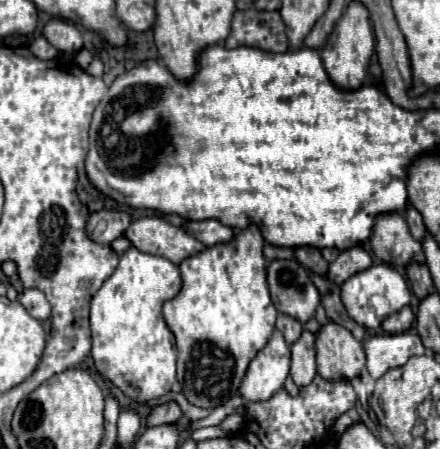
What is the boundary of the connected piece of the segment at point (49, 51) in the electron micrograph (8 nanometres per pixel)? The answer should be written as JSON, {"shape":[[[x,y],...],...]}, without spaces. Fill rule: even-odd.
{"shape":[[[44,36],[34,38],[30,44],[30,50],[38,60],[54,60],[58,56],[58,50],[52,44],[48,44],[48,40]]]}

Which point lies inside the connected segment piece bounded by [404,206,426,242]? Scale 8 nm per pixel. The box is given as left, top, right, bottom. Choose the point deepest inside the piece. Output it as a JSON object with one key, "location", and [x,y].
{"location":[414,220]}

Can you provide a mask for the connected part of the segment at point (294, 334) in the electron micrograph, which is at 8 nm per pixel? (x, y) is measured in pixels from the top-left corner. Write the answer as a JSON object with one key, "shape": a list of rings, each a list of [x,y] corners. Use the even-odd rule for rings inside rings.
{"shape":[[[278,314],[276,328],[284,334],[284,338],[286,338],[288,346],[290,346],[290,344],[294,344],[294,342],[300,338],[302,330],[304,330],[304,328],[302,328],[302,324],[300,324],[296,318],[292,318],[292,316],[284,316],[284,314]]]}

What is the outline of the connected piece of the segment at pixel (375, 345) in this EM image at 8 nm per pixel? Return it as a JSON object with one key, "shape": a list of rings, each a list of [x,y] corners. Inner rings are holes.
{"shape":[[[376,334],[364,342],[366,368],[374,380],[378,380],[386,370],[398,368],[408,362],[410,356],[424,354],[424,346],[418,334]]]}

